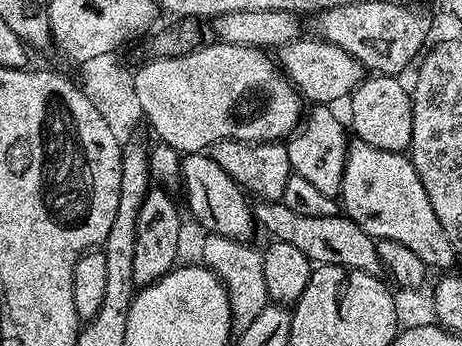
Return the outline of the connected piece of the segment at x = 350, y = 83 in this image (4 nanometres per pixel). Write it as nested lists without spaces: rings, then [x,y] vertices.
[[[296,37],[290,43],[282,44],[278,51],[278,66],[282,74],[291,80],[300,96],[311,105],[335,105],[338,99],[345,98],[365,76],[363,66],[352,55],[345,53],[345,49],[326,43],[318,37]]]

